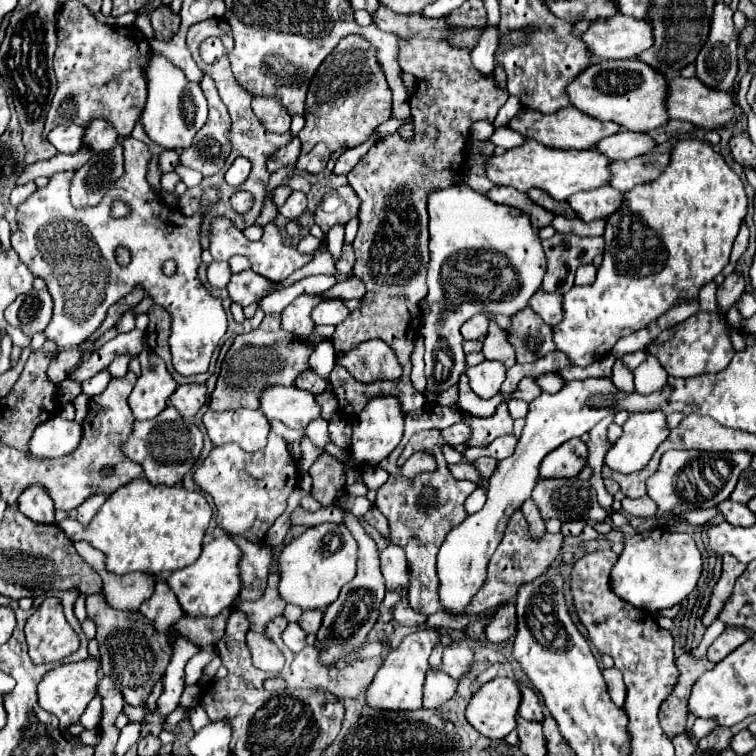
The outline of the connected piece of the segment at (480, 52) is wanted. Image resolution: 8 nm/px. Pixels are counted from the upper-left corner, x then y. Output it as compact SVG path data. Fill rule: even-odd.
M487 26L485 32L481 34L477 46L473 48L471 56L473 56L473 64L477 66L477 70L489 74L495 68L495 50L497 50L497 42L499 40L499 28L497 26Z

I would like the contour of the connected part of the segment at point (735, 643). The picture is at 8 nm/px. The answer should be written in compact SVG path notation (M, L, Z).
M727 626L725 632L709 646L707 658L711 662L721 662L725 656L729 656L735 648L739 648L749 636L745 634L745 630L735 628L735 626Z

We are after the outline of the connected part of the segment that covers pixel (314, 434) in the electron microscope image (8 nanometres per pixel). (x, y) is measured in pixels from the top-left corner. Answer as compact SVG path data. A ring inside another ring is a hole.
M315 418L313 422L309 422L309 426L307 426L307 436L313 440L315 446L325 448L325 444L329 442L327 420L323 420L323 418Z

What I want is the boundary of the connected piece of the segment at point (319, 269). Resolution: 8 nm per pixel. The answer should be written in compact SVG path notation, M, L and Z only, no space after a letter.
M327 238L321 240L321 244L325 244L325 252L317 254L317 258L313 258L309 264L305 264L303 268L296 270L291 276L288 276L285 280L278 283L276 290L283 290L287 286L291 286L295 282L316 274L329 274L329 276L335 276L335 278L341 278L337 268L335 268L335 262L333 262L333 256L331 252L327 250Z

